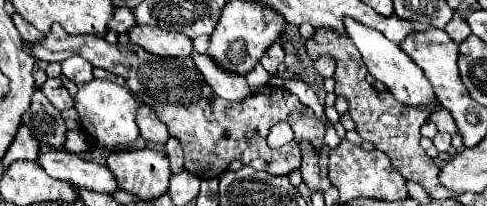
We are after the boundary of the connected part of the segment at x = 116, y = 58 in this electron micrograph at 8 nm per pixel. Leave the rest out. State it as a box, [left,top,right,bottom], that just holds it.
[23,25,325,179]

